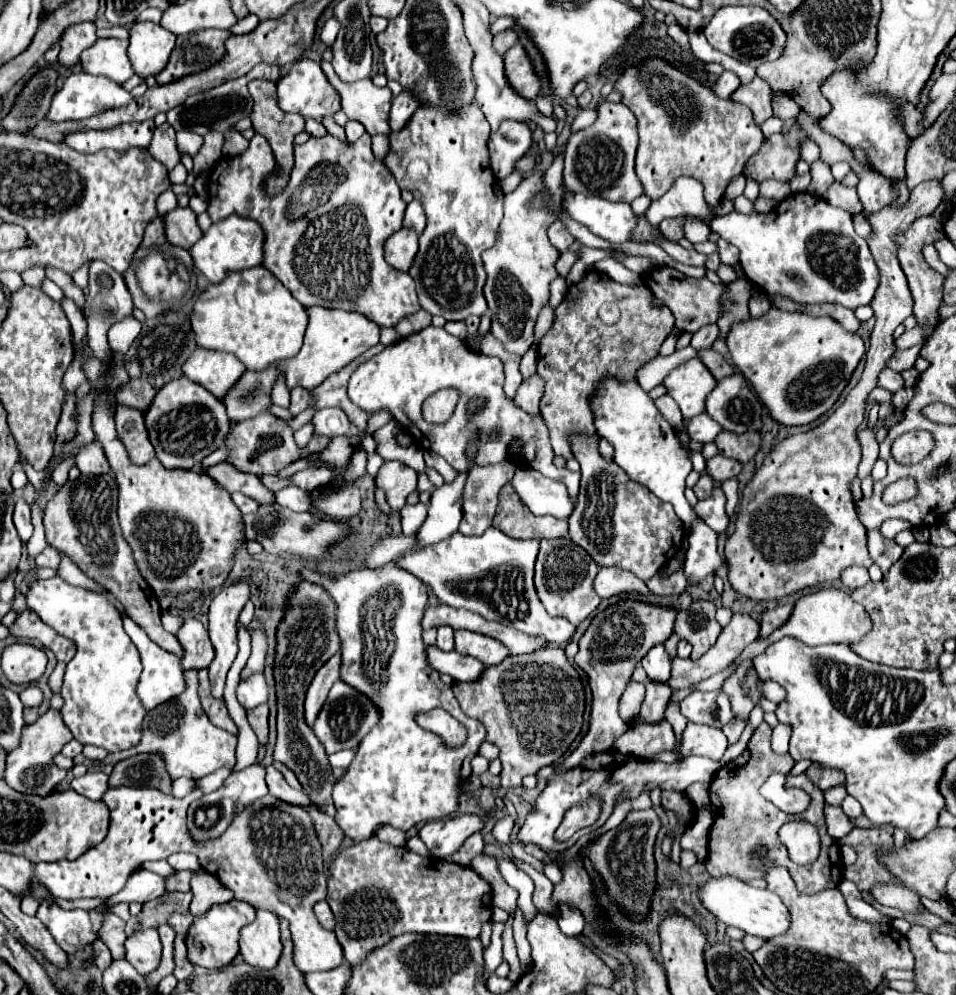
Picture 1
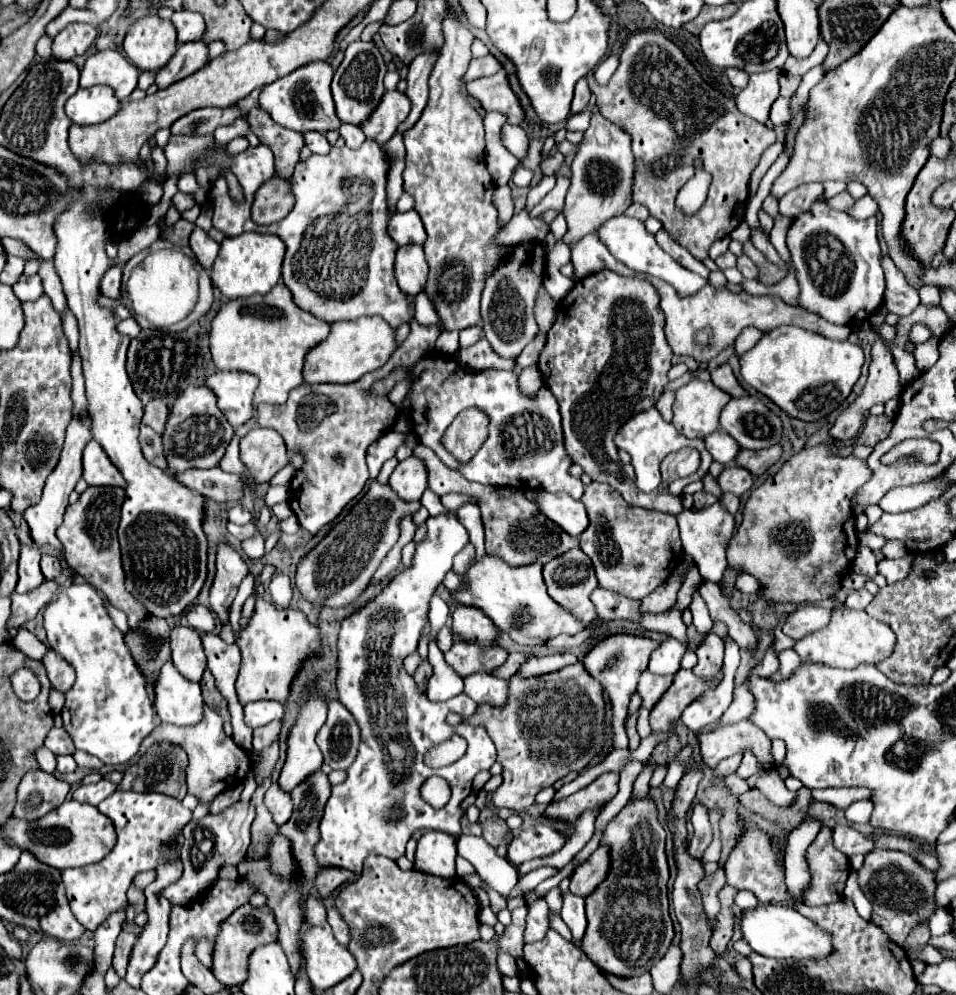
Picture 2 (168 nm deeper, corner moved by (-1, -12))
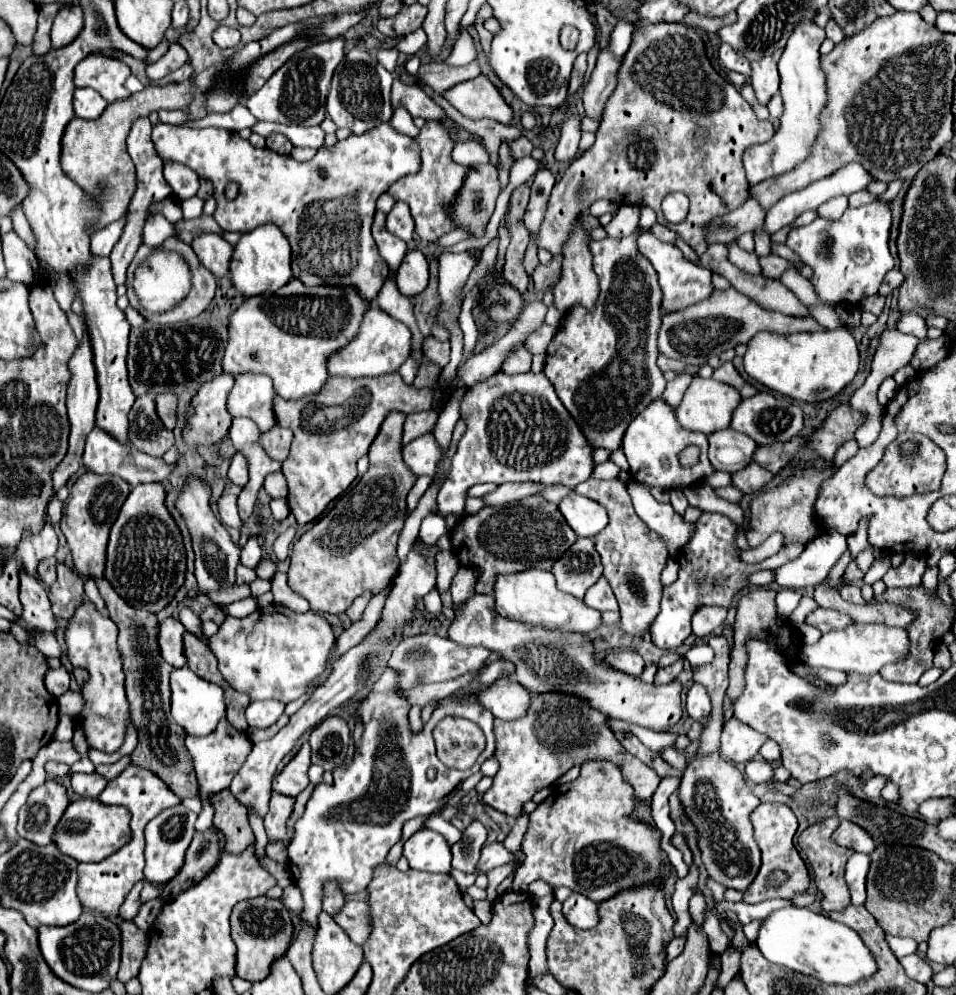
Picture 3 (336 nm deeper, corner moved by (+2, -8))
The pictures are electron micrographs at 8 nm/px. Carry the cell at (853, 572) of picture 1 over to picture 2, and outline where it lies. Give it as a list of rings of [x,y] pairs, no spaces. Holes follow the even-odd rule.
[[[860,588],[860,590],[852,590],[852,592],[848,594],[848,598],[846,598],[844,604],[846,604],[848,608],[852,608],[852,610],[864,610],[870,602],[872,602],[872,594],[870,594],[868,590]]]

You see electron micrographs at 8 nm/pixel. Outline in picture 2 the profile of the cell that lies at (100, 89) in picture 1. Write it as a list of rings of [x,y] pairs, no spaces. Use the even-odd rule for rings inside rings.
[[[108,86],[80,88],[66,102],[66,114],[76,124],[100,124],[116,114],[116,96]]]

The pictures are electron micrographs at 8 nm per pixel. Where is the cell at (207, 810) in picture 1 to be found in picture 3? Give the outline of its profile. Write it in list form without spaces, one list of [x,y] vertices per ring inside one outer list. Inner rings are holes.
[[[209,828],[205,832],[195,832],[191,846],[185,852],[185,864],[183,864],[179,876],[175,876],[175,880],[171,880],[163,888],[161,898],[165,902],[169,902],[177,894],[181,894],[185,888],[203,880],[207,876],[207,872],[211,872],[215,868],[215,864],[219,864],[219,850],[221,850],[219,844],[221,844],[221,840],[219,840],[219,832],[215,828]]]

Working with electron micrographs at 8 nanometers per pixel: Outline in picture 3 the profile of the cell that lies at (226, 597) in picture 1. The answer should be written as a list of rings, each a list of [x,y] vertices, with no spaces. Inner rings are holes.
[[[191,480],[183,488],[183,494],[179,496],[179,502],[177,502],[177,508],[183,514],[187,528],[191,532],[193,550],[195,550],[195,576],[197,576],[197,584],[203,592],[231,588],[235,584],[235,568],[239,564],[239,554],[241,554],[241,548],[231,540],[227,528],[211,512],[209,494],[211,494],[211,490],[207,484],[203,484],[199,480]]]

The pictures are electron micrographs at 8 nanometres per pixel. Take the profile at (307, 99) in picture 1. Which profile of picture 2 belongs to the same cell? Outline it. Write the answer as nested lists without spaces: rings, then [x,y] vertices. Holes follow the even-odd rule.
[[[322,60],[300,66],[294,72],[290,72],[288,76],[264,86],[260,92],[260,98],[258,98],[258,106],[264,112],[268,112],[276,124],[296,130],[296,132],[338,130],[342,122],[336,116],[336,108],[334,108],[334,100],[332,100],[332,92],[330,92],[332,76],[334,76],[334,68]]]

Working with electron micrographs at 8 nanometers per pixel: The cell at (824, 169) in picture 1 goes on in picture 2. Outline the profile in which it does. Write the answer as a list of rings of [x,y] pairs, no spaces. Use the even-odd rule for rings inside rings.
[[[844,192],[844,194],[838,194],[832,200],[828,200],[828,206],[836,208],[836,210],[850,210],[854,206],[854,198],[848,192]]]

